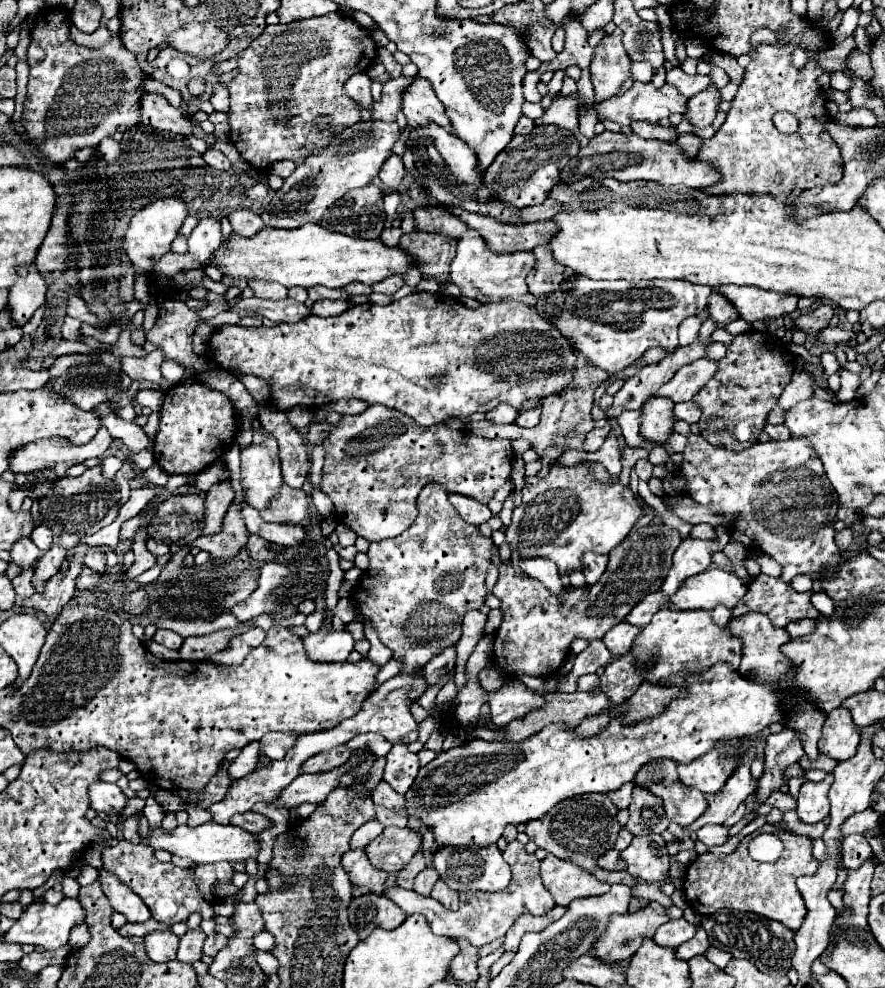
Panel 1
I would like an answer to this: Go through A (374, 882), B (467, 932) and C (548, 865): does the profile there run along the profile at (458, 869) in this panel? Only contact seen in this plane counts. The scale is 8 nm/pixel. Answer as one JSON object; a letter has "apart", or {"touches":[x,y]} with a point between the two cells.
{"A":"apart","B":{"touches":[495,890]},"C":"apart"}

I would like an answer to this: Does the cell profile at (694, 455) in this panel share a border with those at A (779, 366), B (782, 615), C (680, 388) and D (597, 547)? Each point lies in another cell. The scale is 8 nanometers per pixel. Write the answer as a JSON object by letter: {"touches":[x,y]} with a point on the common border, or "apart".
{"A":{"touches":[726,446]},"B":{"touches":[784,580]},"C":"apart","D":"apart"}

